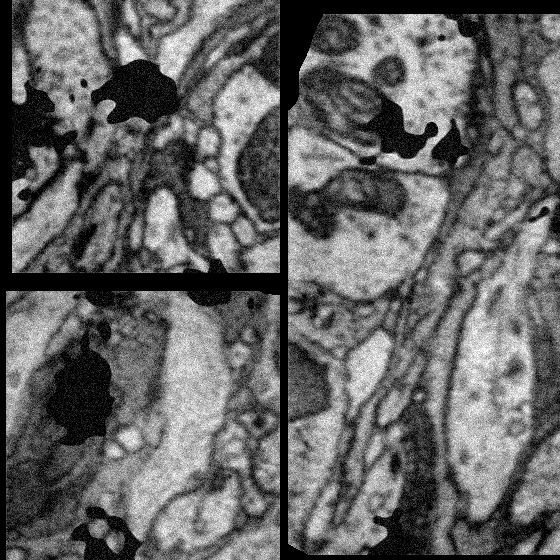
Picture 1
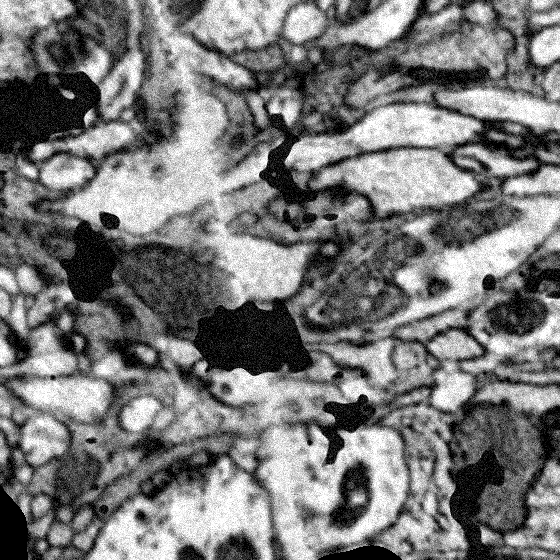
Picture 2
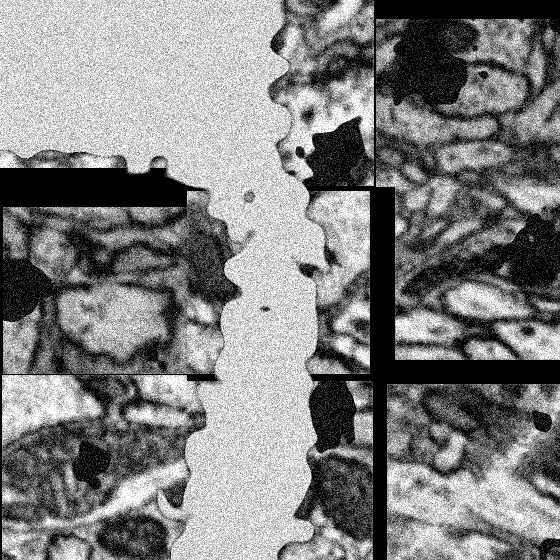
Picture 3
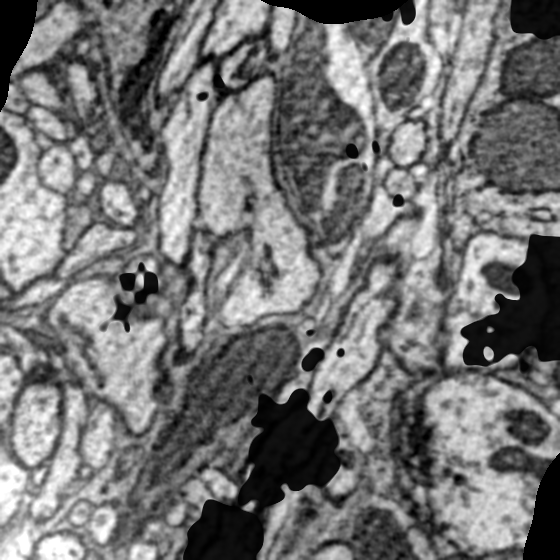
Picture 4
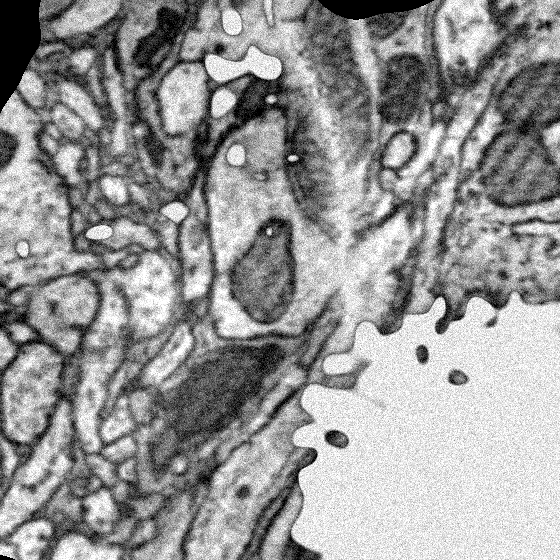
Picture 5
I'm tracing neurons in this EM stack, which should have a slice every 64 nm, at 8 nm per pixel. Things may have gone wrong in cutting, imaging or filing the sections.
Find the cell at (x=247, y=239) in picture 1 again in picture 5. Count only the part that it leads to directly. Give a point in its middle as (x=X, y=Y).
(x=33, y=88)

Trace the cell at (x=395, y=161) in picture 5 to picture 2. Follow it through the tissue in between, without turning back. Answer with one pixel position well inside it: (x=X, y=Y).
(x=457, y=345)

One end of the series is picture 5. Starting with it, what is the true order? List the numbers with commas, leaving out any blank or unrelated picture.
5, 3, 4, 2, 1

